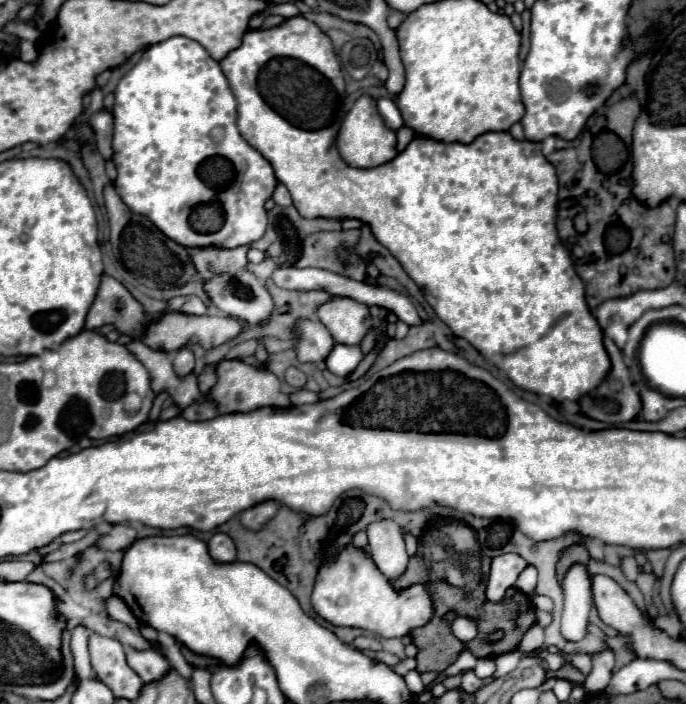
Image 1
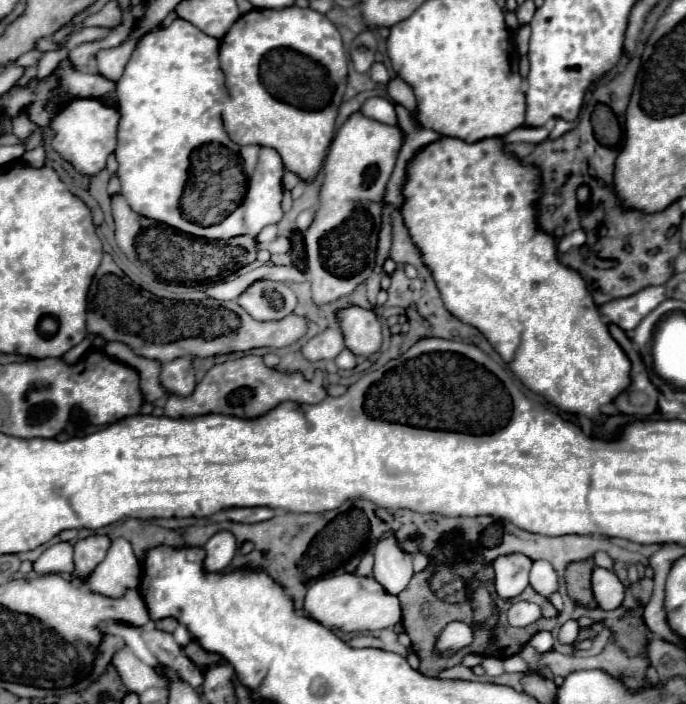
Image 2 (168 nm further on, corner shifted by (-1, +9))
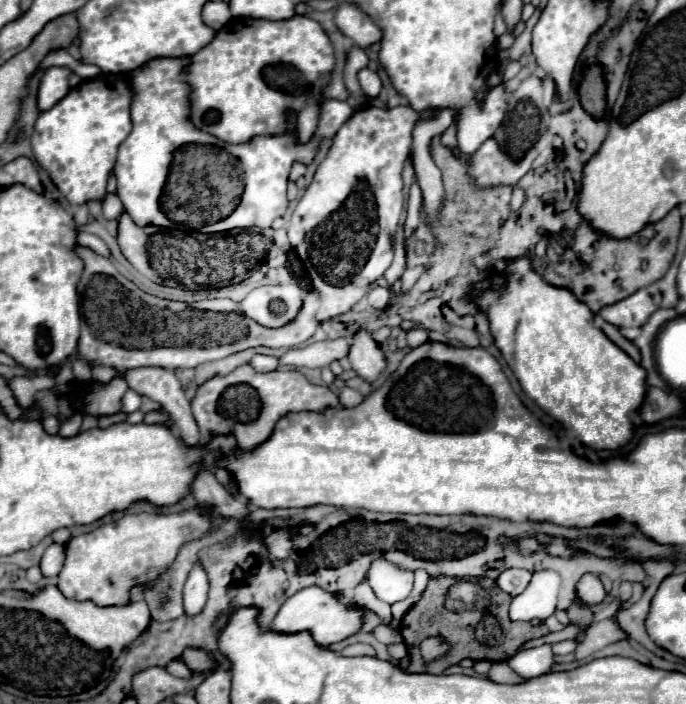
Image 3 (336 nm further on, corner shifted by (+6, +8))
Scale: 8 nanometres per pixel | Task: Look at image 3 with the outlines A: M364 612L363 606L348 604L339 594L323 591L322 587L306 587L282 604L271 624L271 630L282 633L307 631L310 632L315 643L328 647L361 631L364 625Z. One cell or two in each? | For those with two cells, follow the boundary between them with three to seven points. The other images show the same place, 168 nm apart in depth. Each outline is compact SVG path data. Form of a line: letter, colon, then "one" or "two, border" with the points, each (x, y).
A: one

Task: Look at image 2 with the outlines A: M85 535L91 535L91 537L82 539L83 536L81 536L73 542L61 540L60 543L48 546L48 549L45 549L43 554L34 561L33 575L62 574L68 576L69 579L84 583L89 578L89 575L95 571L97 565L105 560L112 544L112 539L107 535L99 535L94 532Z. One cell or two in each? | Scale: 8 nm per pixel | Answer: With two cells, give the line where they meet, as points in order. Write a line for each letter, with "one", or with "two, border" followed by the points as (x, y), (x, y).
A: two, border (73, 542), (73, 568), (67, 575)

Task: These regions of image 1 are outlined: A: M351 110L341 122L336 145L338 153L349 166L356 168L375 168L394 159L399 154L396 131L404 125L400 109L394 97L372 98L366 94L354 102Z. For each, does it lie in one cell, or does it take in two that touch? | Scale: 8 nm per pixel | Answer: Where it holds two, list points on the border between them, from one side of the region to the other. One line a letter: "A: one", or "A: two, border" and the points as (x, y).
A: two, border (377, 100), (377, 108), (383, 121), (395, 131)

